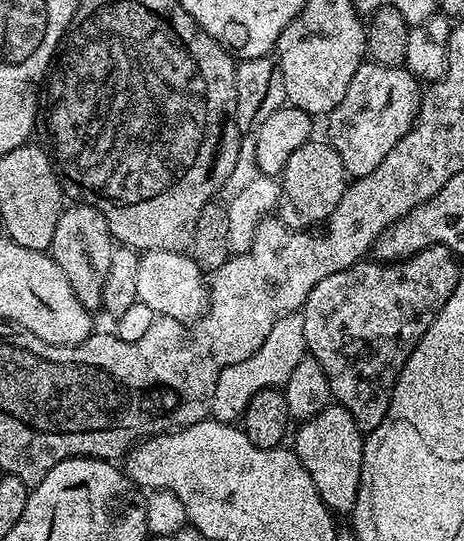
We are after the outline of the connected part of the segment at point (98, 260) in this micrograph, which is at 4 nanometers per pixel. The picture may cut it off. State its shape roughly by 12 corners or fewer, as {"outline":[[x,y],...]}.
{"outline":[[68,205],[49,253],[86,310],[103,304],[113,239],[105,216]]}

